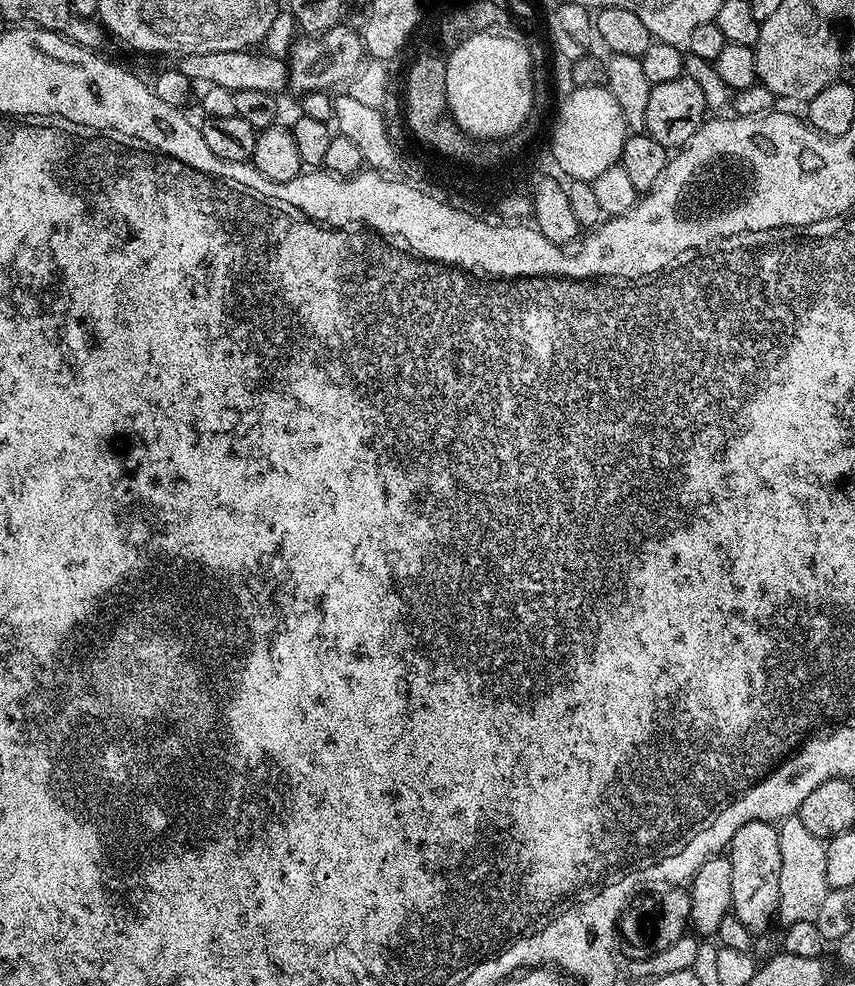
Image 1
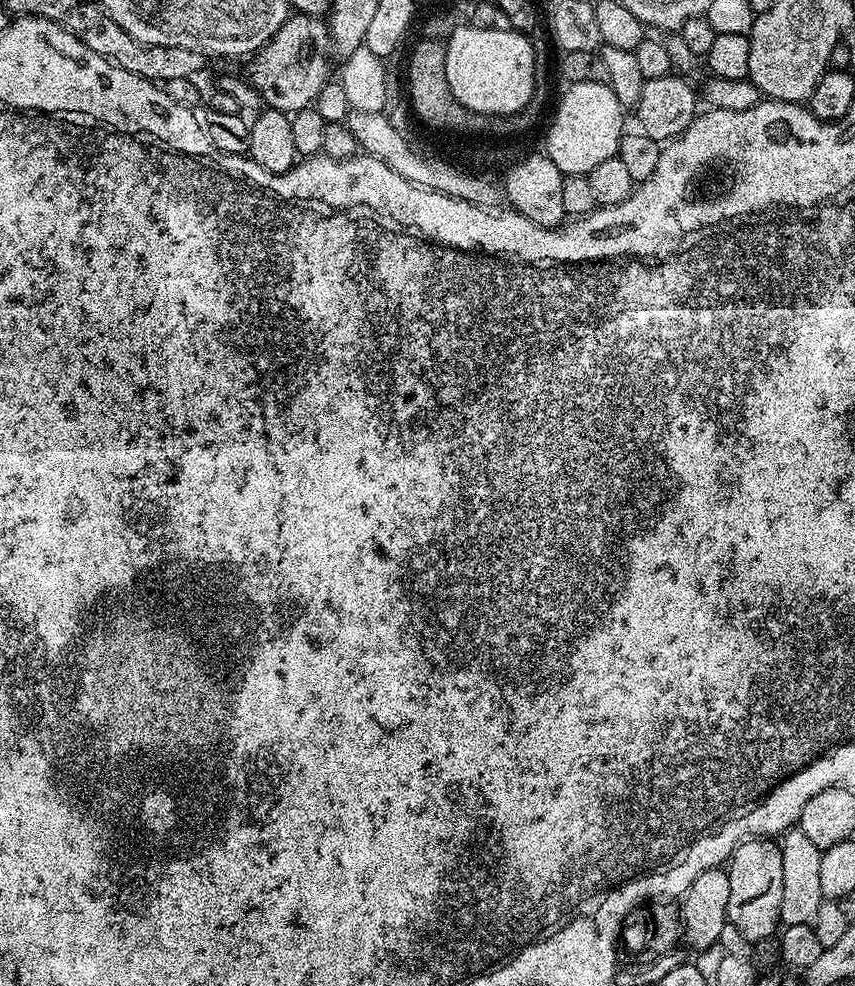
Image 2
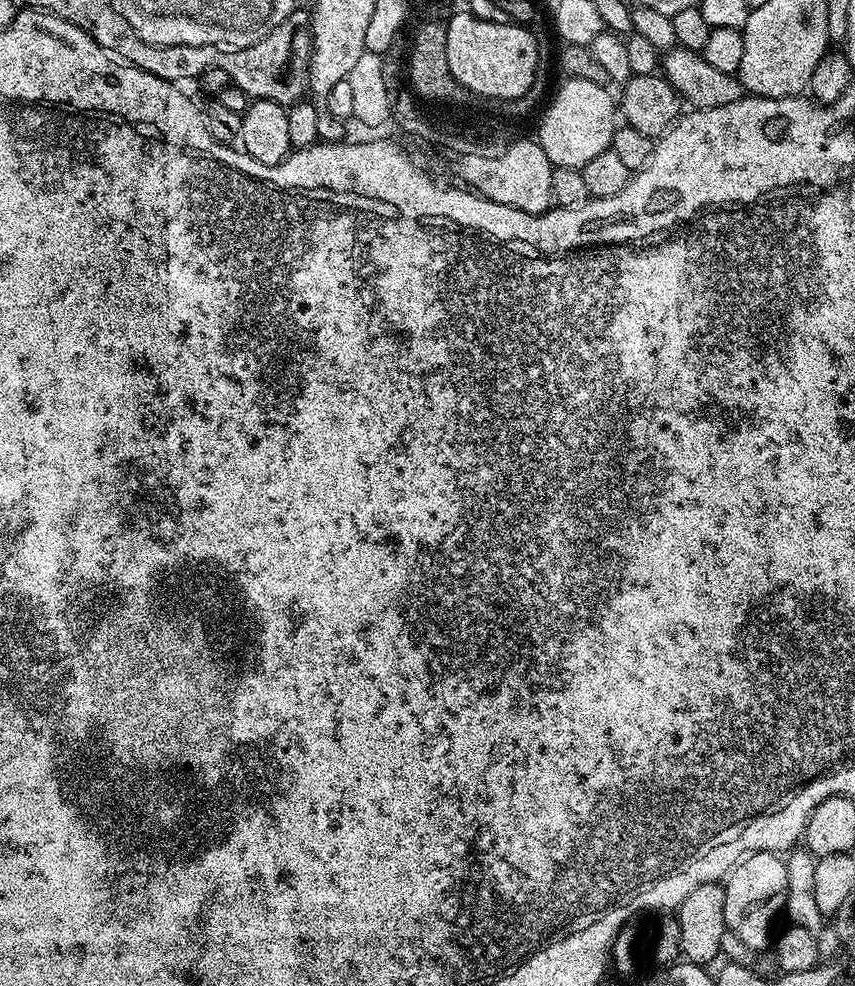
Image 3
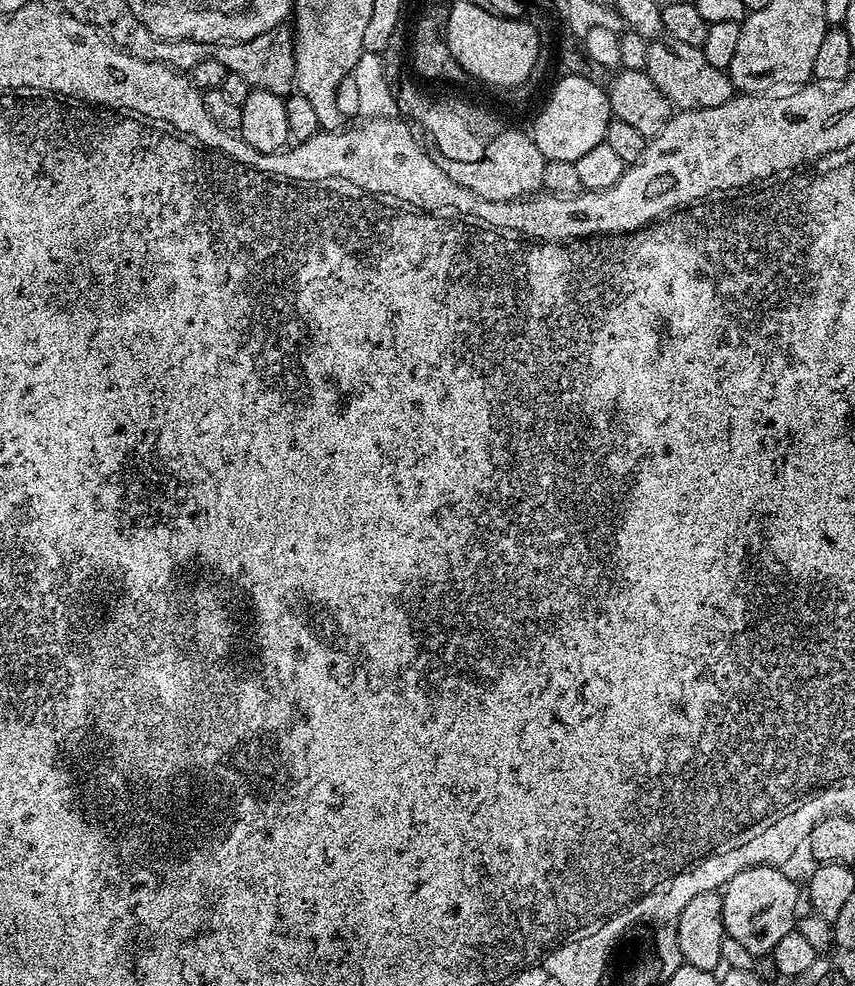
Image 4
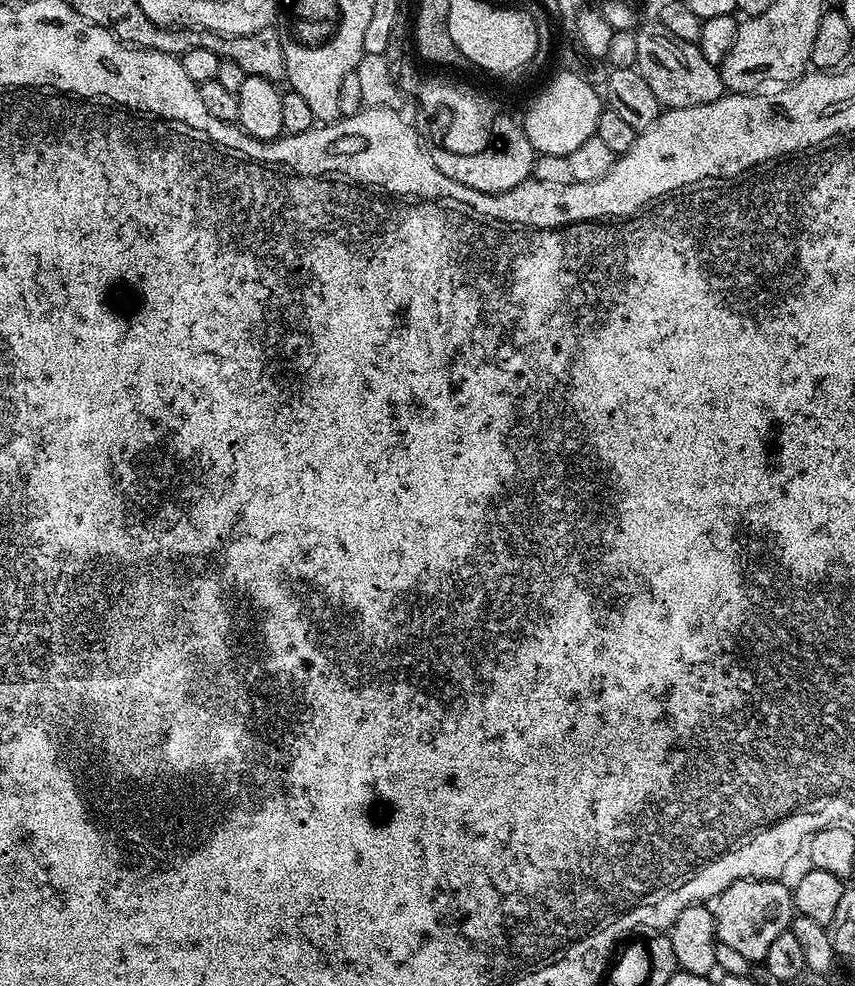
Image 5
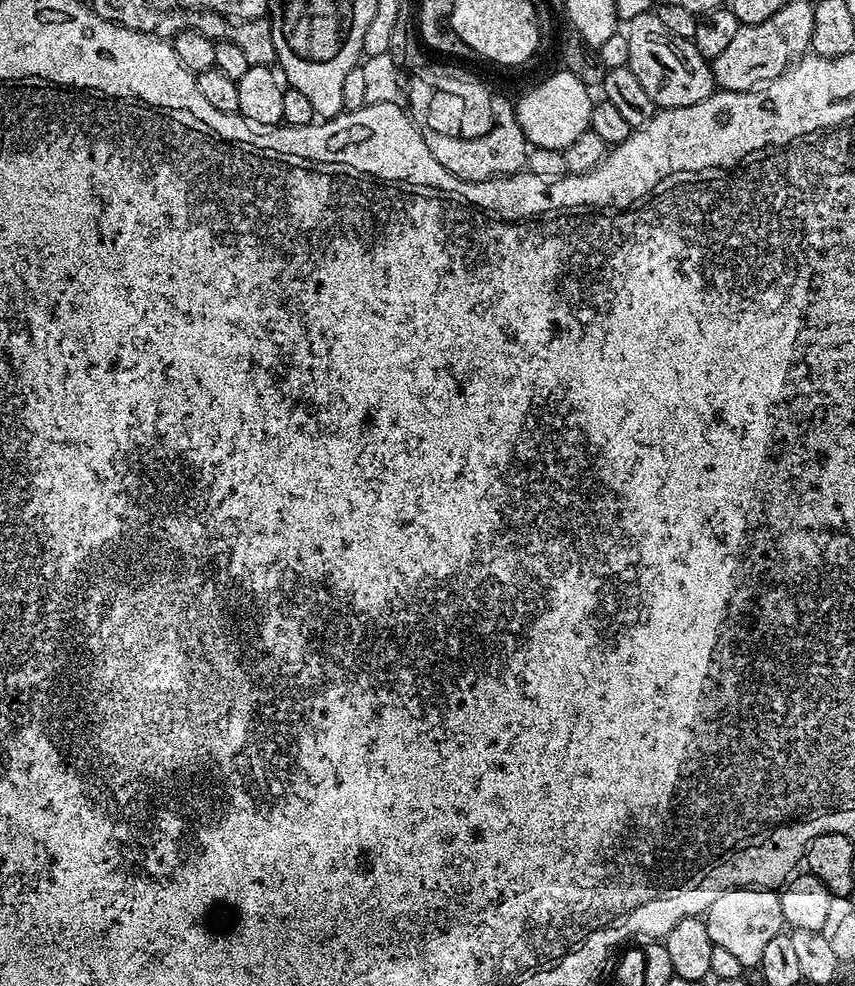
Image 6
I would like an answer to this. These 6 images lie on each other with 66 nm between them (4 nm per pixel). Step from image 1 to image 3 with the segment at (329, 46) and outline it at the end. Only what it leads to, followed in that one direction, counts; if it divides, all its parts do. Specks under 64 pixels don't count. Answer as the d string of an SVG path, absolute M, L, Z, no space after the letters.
M297 10L291 12L278 26L274 26L274 30L270 30L270 34L266 34L266 38L254 42L254 46L240 48L240 56L220 56L220 60L216 60L216 64L220 64L218 70L226 70L231 83L236 84L238 90L242 90L252 100L269 100L291 106L303 101L309 91L308 63L311 57L312 17L307 11Z

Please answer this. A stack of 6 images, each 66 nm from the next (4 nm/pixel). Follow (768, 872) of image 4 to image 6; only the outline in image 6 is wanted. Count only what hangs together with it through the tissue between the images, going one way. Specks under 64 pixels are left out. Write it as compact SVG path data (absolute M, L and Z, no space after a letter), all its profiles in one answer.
M731 888L726 890L722 894L718 894L718 898L714 898L714 902L708 907L707 912L703 913L702 919L706 922L706 930L710 930L710 942L713 945L723 946L730 955L738 958L738 962L742 962L742 966L746 970L759 969L765 947L786 928L780 892L771 888Z

